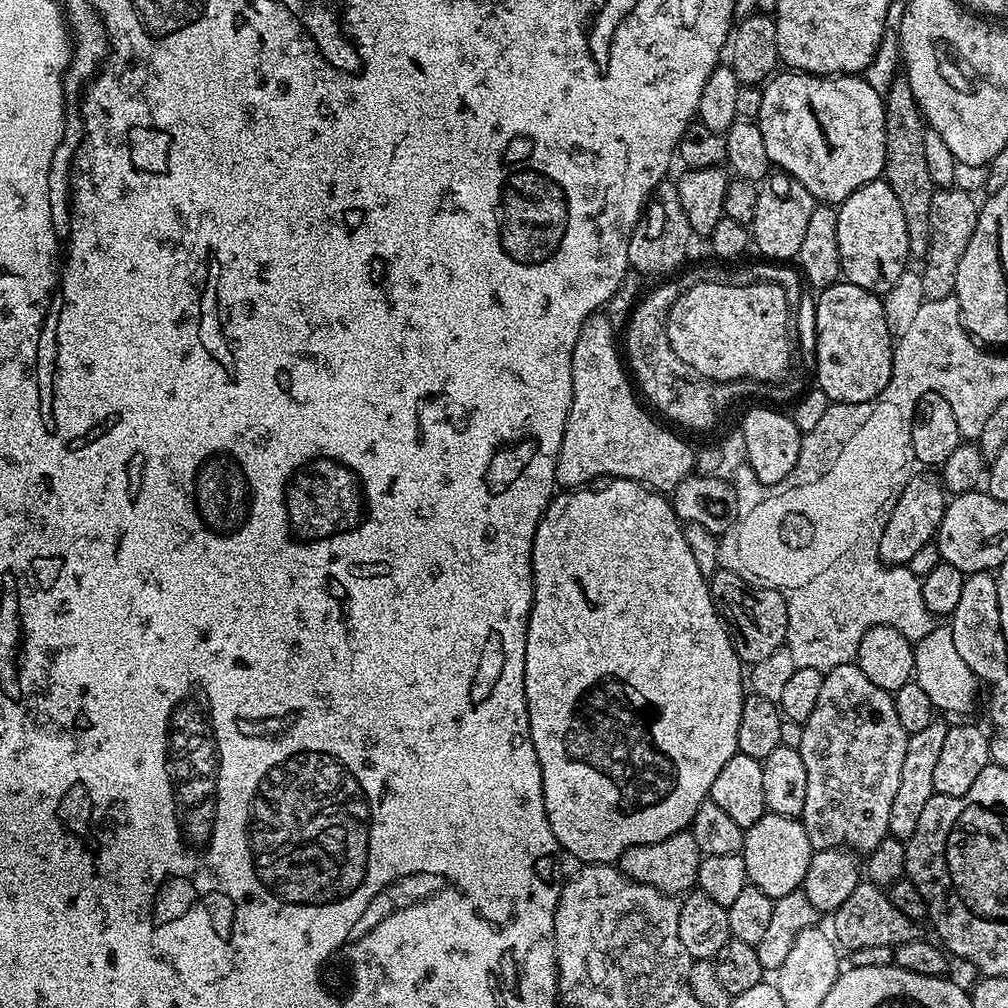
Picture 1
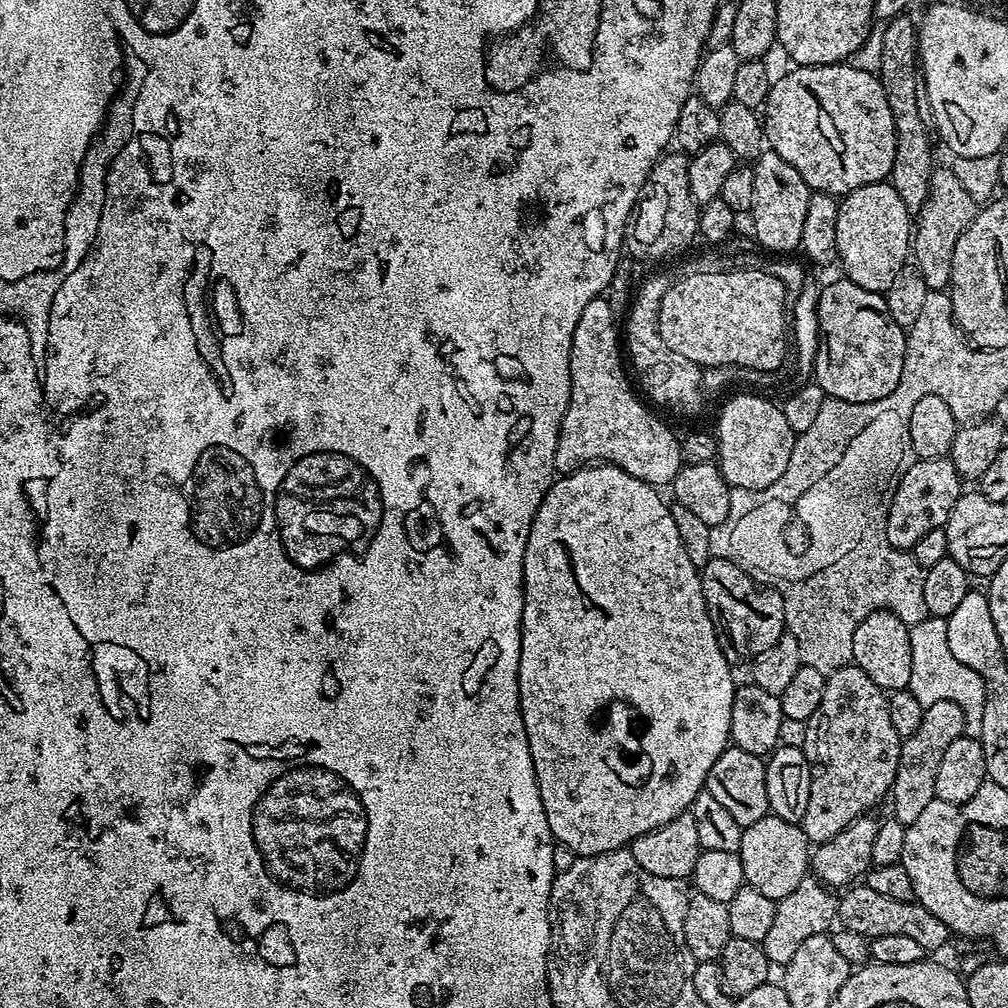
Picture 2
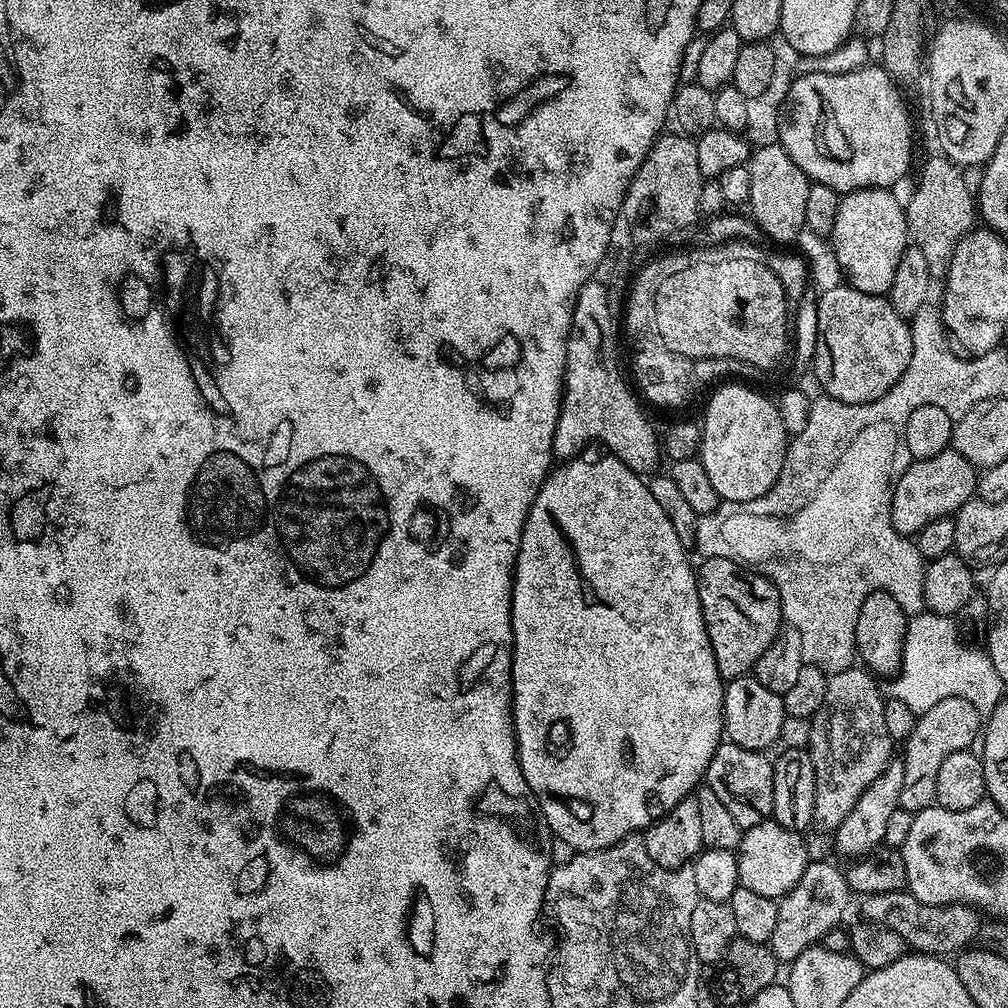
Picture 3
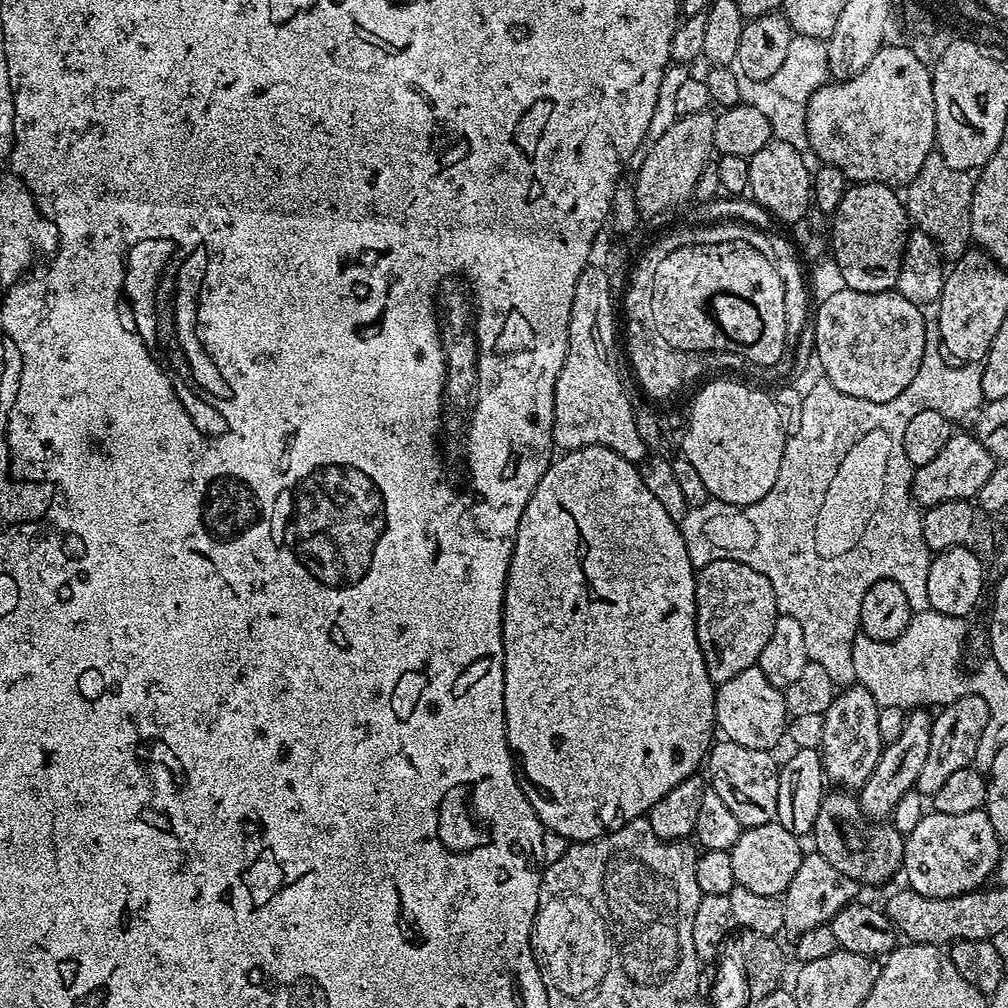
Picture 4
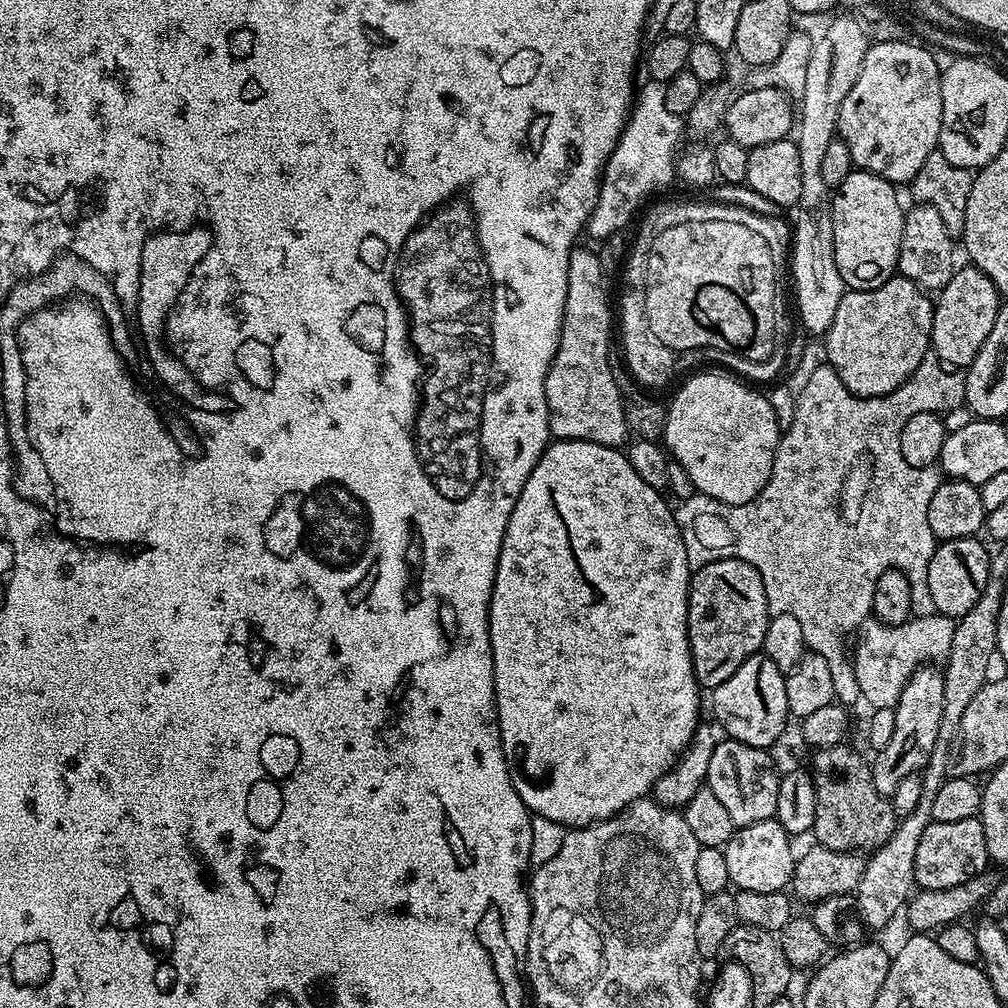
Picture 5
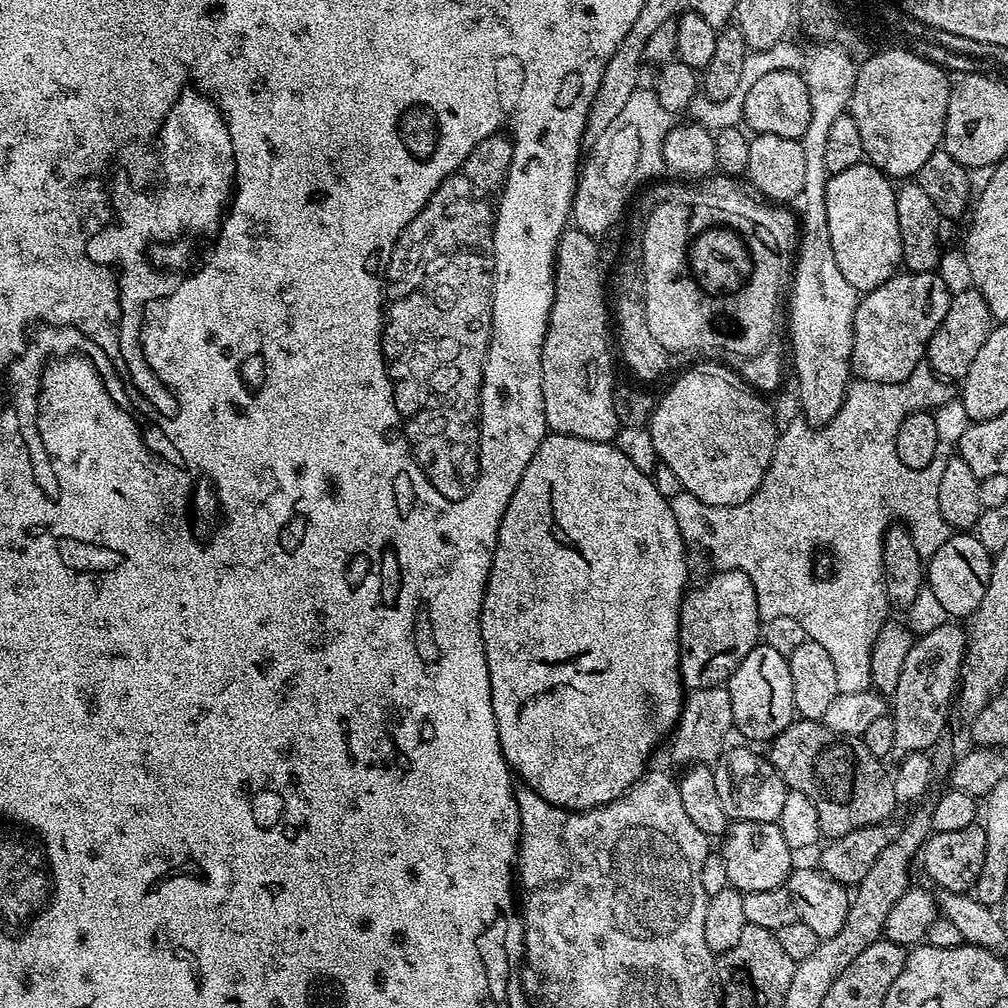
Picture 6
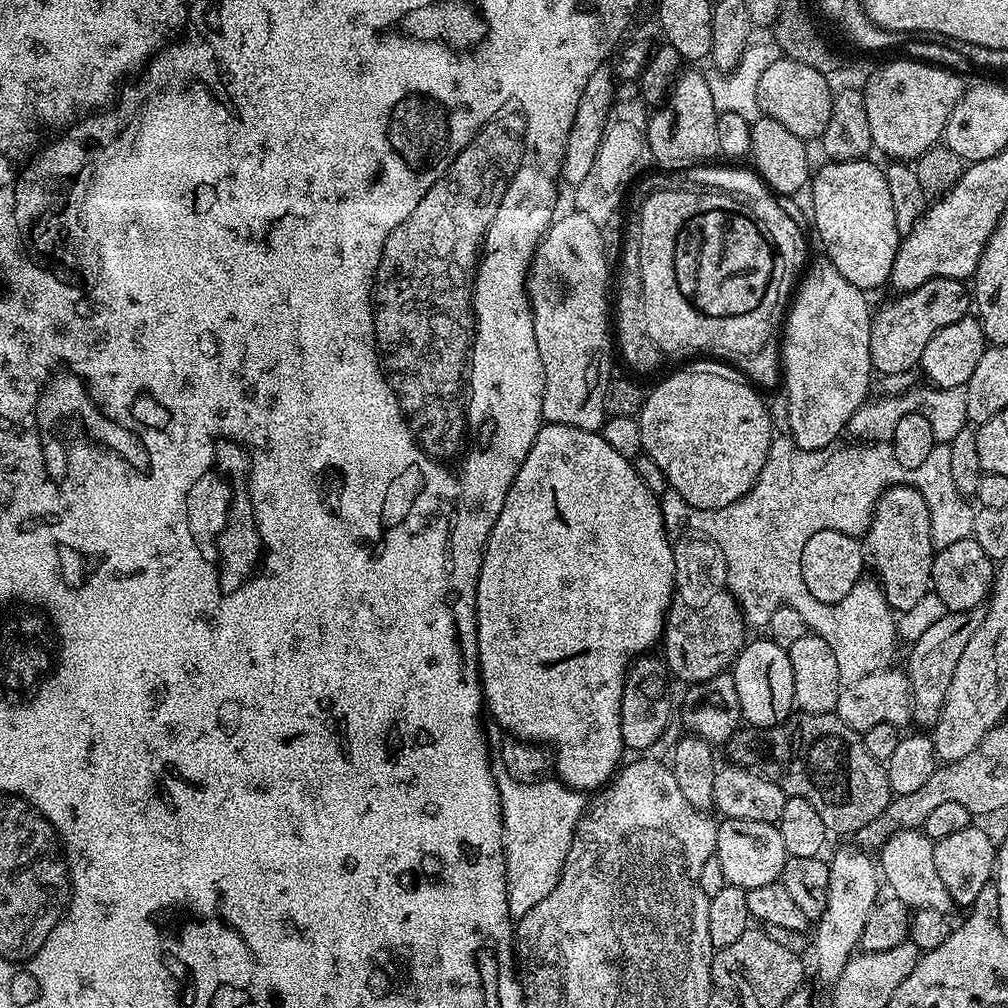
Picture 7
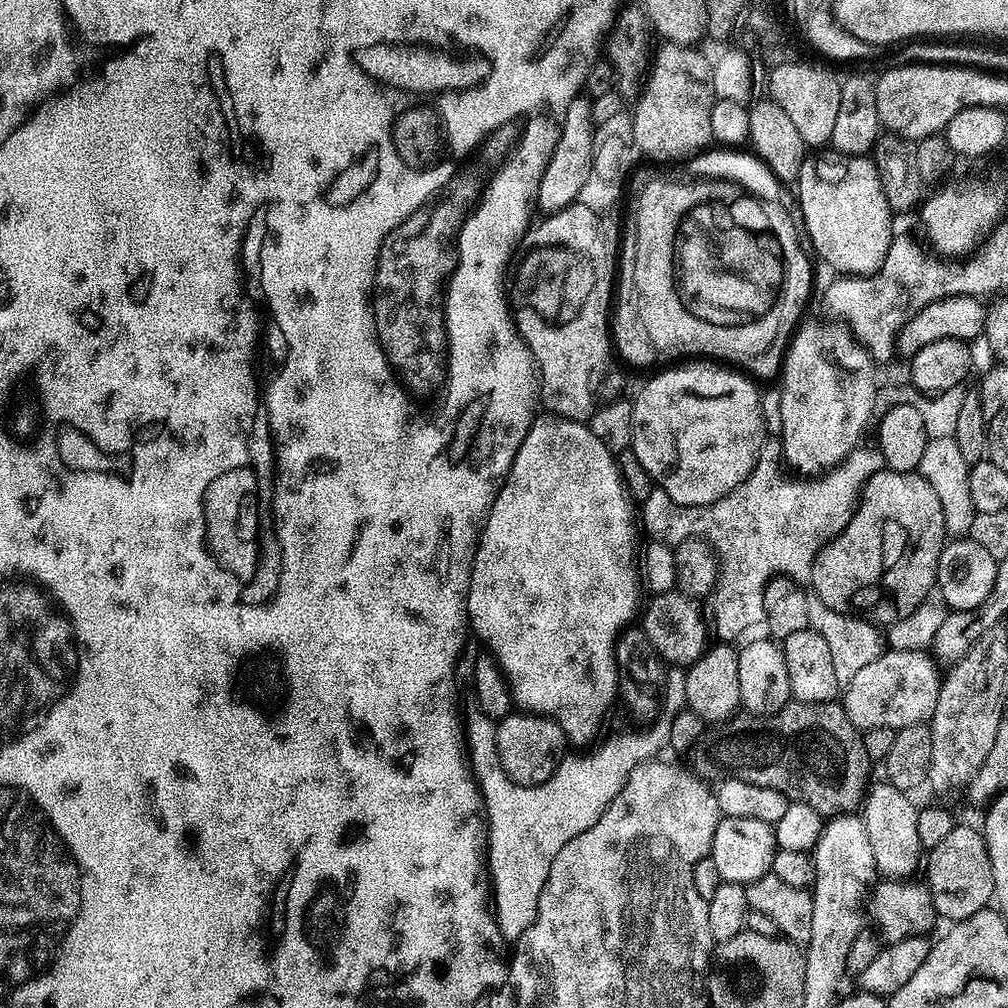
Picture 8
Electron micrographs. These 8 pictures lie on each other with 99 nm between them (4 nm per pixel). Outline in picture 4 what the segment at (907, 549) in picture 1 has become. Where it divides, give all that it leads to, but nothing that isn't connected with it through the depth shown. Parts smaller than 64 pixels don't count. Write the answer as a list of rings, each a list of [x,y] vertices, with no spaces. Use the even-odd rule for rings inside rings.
[[[957,431],[936,457],[926,462],[926,466],[912,472],[912,499],[921,509],[932,508],[938,502],[972,500],[978,490],[982,490],[986,478],[990,478],[990,470],[994,470],[997,463],[996,457],[990,454],[990,450],[986,450],[986,446],[982,446],[975,434],[968,433],[967,436]]]

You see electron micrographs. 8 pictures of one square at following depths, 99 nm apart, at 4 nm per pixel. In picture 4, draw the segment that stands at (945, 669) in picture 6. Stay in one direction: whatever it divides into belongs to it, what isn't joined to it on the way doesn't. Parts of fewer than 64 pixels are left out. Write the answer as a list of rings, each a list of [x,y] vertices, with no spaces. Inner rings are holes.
[[[924,710],[909,711],[904,718],[902,734],[898,734],[894,742],[881,747],[874,774],[870,774],[870,778],[866,778],[866,782],[858,790],[860,810],[867,819],[873,822],[887,821],[902,796],[915,789],[918,773],[926,762],[926,754],[930,752],[933,717],[926,713]]]

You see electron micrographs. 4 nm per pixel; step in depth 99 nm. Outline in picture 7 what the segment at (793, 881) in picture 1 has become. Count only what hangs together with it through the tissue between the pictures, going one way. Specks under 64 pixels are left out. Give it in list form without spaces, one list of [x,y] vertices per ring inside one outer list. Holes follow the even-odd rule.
[[[724,818],[717,823],[715,856],[722,865],[724,883],[745,890],[754,886],[770,886],[777,883],[789,857],[776,824],[750,822],[738,818]]]

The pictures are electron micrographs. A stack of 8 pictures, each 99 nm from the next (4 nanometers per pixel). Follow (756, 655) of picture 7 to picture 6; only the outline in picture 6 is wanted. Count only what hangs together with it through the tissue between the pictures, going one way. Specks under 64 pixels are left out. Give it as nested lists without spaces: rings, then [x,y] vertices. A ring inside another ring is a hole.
[[[760,642],[752,647],[750,654],[742,658],[738,670],[729,678],[727,685],[730,696],[730,710],[732,711],[732,722],[737,733],[741,732],[748,740],[764,740],[771,742],[786,726],[790,726],[796,716],[794,706],[794,682],[790,682],[790,666],[788,657],[778,654],[768,644]]]

